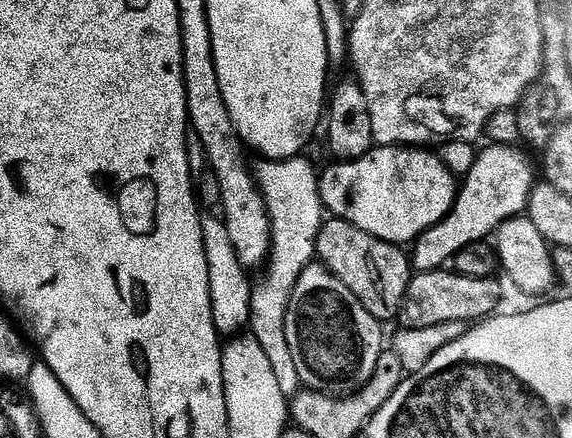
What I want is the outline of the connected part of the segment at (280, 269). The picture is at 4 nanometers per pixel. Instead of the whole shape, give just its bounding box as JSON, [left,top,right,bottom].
[248,155,323,399]

